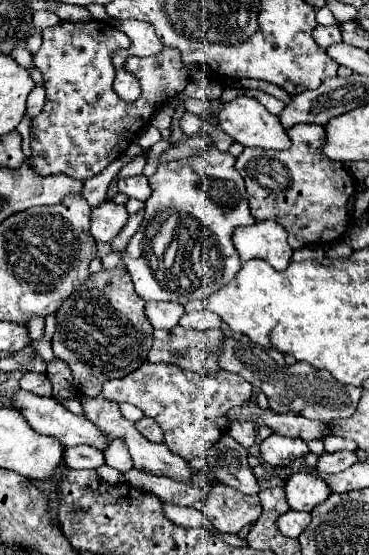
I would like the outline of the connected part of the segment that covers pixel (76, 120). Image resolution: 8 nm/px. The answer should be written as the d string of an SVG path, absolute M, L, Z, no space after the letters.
M91 20L91 22L61 22L57 26L49 26L41 30L41 34L43 34L43 44L39 52L33 54L33 62L45 78L47 102L43 112L31 122L33 126L31 148L33 148L33 154L37 156L37 158L31 158L31 164L41 176L65 172L65 174L71 174L73 178L87 180L99 174L105 166L109 166L115 158L119 158L131 142L135 142L137 134L149 124L149 116L153 116L153 112L157 112L165 102L169 102L173 96L183 92L183 88L187 86L189 72L179 58L179 50L165 48L161 54L149 56L149 58L129 56L123 66L139 80L143 92L135 102L125 102L113 90L113 80L117 72L113 66L113 54L119 48L131 46L131 40L121 30L117 30L113 24Z

